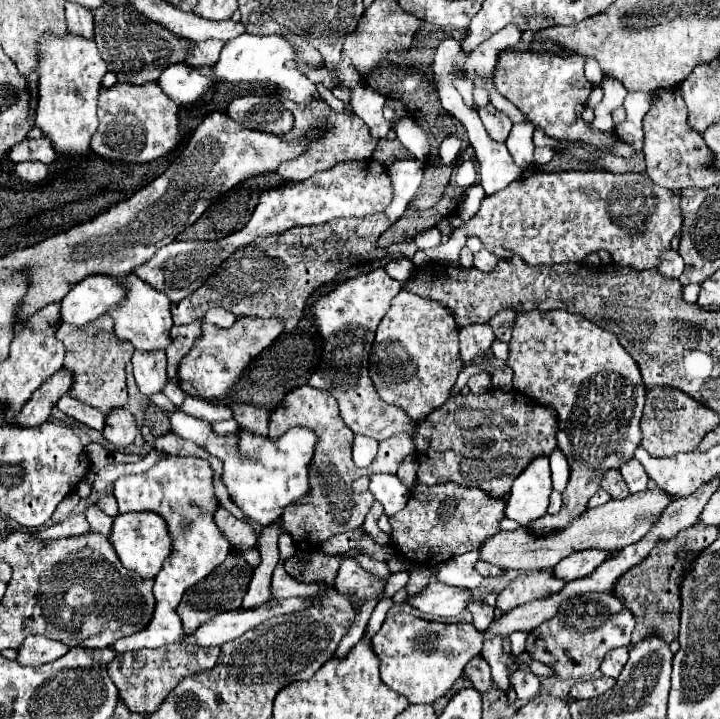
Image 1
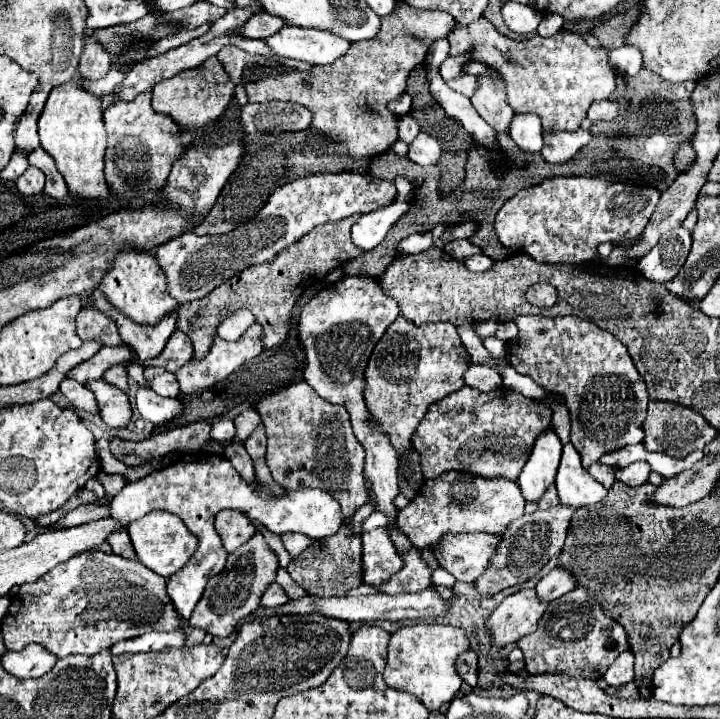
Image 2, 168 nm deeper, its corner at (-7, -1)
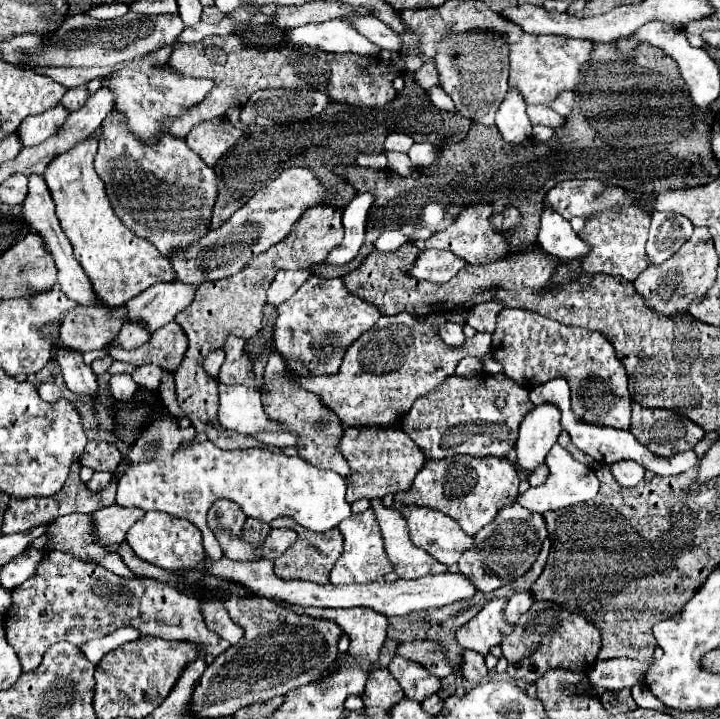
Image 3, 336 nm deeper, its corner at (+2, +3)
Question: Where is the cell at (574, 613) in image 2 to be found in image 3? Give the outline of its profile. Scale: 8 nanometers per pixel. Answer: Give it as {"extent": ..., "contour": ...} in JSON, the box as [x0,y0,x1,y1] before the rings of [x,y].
{"extent":[501,601,601,683],"contour":[[[535,601],[527,613],[521,615],[515,631],[503,637],[501,649],[509,661],[507,673],[523,683],[535,683],[549,669],[567,669],[577,673],[591,671],[597,653],[601,651],[599,627],[585,617],[551,601]]]}

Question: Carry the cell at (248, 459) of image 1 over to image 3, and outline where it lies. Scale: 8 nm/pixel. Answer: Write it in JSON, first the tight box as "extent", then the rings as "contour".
{"extent":[111,375,139,401],"contour":[[[111,375],[111,393],[117,401],[131,401],[139,391],[139,385],[131,379],[131,375]]]}

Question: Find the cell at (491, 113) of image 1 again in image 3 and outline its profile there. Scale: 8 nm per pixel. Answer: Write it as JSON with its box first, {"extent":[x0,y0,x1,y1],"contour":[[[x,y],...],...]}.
{"extent":[433,33,507,125],"contour":[[[467,33],[467,35],[459,35],[459,37],[451,37],[443,43],[439,43],[439,51],[433,59],[435,69],[439,71],[439,85],[443,89],[447,89],[447,95],[453,99],[457,111],[471,119],[471,121],[481,121],[487,125],[493,125],[493,115],[487,119],[487,115],[483,115],[483,107],[489,109],[491,113],[503,103],[505,95],[507,95],[507,45],[503,43],[503,39],[495,33]]]}

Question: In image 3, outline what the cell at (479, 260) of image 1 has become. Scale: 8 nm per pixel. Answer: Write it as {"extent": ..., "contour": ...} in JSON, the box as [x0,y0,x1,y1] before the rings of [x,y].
{"extent":[409,249,465,283],"contour":[[[423,249],[415,261],[415,265],[409,269],[413,277],[421,281],[431,283],[447,283],[459,269],[465,267],[465,259],[457,257],[451,251],[439,251],[439,249]]]}

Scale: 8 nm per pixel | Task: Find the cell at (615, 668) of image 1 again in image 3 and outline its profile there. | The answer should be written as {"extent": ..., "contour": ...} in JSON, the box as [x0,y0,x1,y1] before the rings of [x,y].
{"extent":[589,659,651,691],"contour":[[[607,659],[595,661],[589,679],[597,689],[617,691],[643,683],[643,675],[651,663],[635,663],[633,659]]]}

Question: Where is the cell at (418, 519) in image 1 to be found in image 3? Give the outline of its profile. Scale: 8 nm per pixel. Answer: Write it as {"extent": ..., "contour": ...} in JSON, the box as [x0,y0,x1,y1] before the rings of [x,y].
{"extent":[395,455,521,535],"contour":[[[455,455],[451,459],[437,459],[437,461],[427,459],[423,469],[417,473],[411,489],[397,493],[395,503],[403,507],[419,505],[441,511],[451,519],[455,519],[465,533],[475,535],[495,519],[495,515],[503,505],[515,503],[519,495],[517,493],[519,483],[521,479],[515,467],[507,459],[497,457],[475,459],[469,455]]]}

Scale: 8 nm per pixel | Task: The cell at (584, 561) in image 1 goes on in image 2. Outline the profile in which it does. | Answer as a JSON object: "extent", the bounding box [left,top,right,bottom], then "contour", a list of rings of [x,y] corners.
{"extent":[536,567,576,603],"contour":[[[556,567],[556,569],[552,569],[548,575],[544,575],[544,577],[538,581],[538,585],[536,585],[536,597],[538,597],[540,601],[550,603],[550,601],[558,599],[560,595],[572,591],[574,587],[576,587],[574,577],[572,577],[568,571]]]}

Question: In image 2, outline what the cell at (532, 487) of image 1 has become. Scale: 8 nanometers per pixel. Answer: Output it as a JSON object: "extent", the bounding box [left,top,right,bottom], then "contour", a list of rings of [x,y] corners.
{"extent":[518,427,562,501],"contour":[[[554,427],[542,431],[542,435],[536,437],[536,445],[532,447],[532,453],[518,477],[518,485],[526,501],[538,501],[542,493],[550,485],[554,485],[560,455],[562,455],[562,443]]]}

